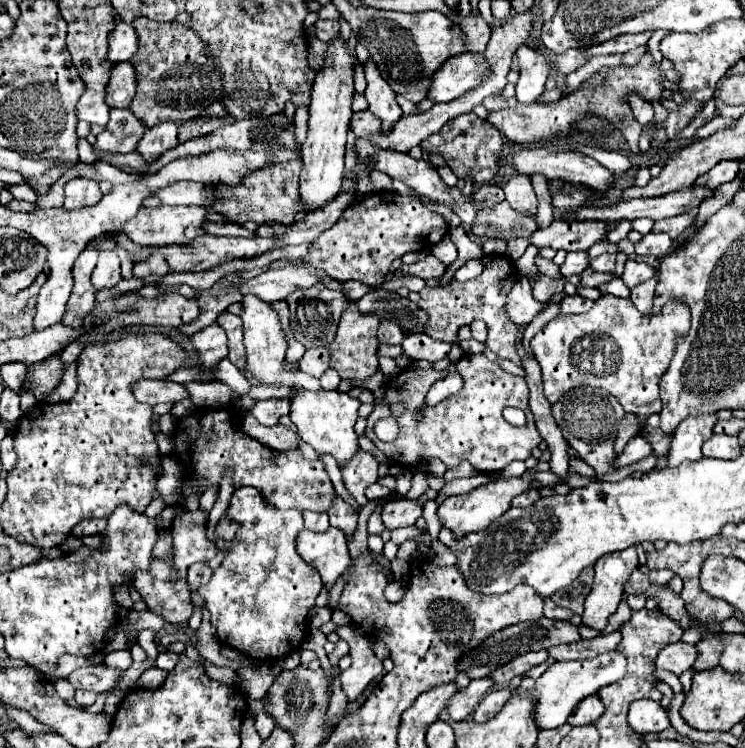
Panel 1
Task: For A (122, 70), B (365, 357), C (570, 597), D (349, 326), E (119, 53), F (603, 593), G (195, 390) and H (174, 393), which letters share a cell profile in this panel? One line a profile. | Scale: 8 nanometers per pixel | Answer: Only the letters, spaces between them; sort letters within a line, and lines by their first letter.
A
B D
C
E
F
G
H

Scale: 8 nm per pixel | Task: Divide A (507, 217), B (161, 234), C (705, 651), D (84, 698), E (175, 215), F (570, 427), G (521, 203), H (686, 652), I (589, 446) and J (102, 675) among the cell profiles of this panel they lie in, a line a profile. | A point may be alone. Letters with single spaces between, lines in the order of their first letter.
A
B E
C
D
F I
G
H
J

